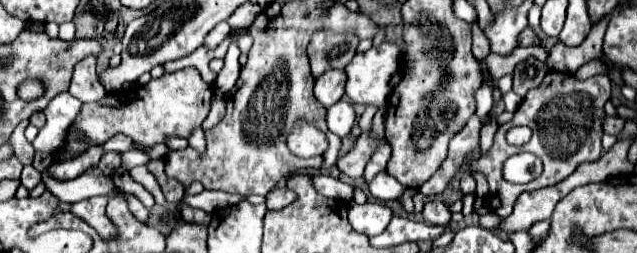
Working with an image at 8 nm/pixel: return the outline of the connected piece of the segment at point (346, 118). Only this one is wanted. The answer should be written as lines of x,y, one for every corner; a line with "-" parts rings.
339,100
327,110
329,130
339,136
347,136
353,128
353,122
355,122
355,110
353,110
353,104
347,100

